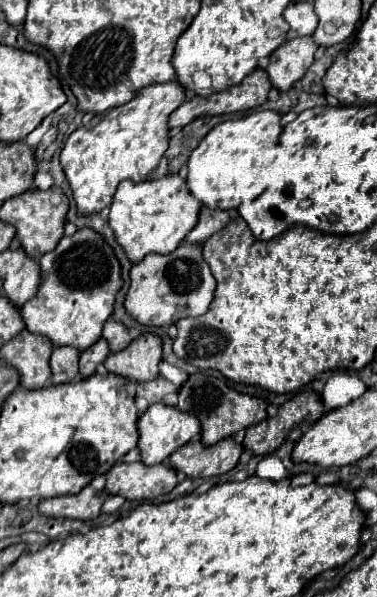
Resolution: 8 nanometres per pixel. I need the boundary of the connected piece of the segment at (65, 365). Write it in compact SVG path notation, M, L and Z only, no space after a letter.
M58 346L52 352L50 368L52 368L52 384L72 382L78 376L78 358L80 352L72 350L72 346Z

